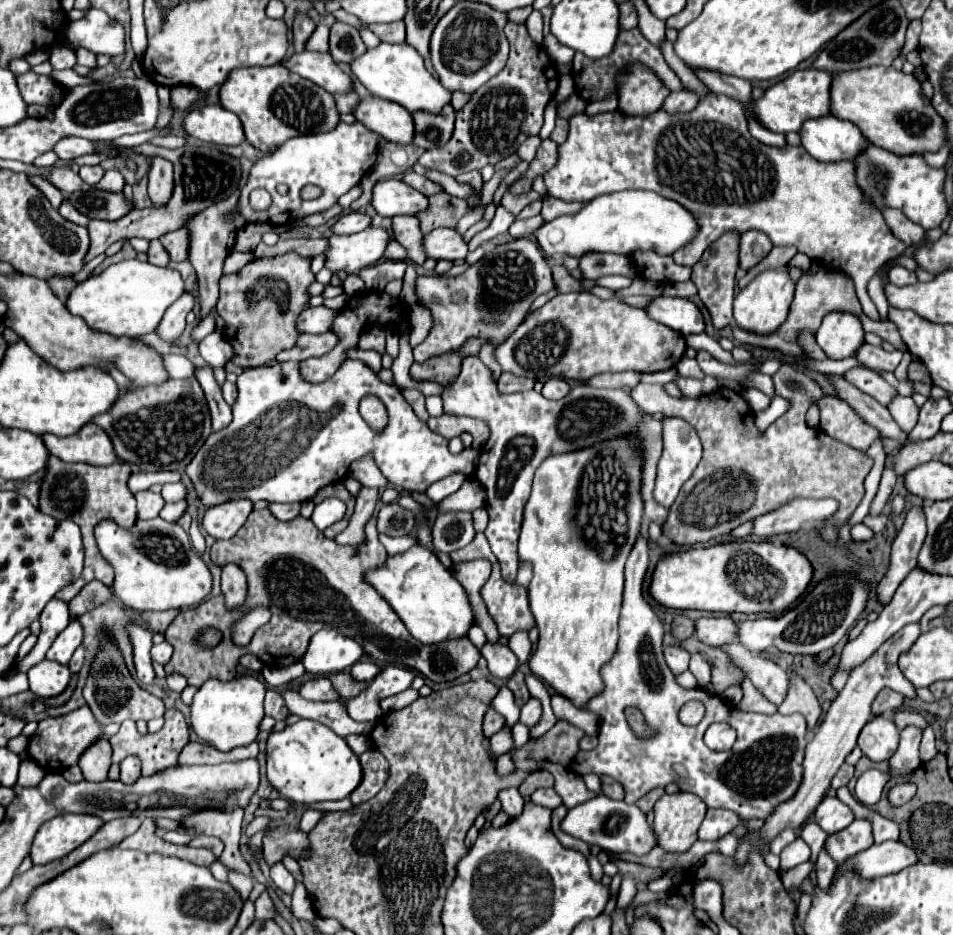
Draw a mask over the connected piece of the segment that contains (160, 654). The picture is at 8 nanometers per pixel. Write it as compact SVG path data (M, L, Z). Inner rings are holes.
M168 641L152 647L152 661L160 663L160 665L166 665L170 661L170 657L172 657L172 645Z

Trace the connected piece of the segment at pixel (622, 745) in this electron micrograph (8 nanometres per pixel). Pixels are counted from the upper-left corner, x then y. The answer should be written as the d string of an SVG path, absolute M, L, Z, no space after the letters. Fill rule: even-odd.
M640 537L626 563L626 587L624 587L624 601L620 609L620 643L618 643L616 655L600 671L604 689L580 707L582 711L592 711L600 717L600 743L592 751L580 751L568 769L578 775L584 775L584 773L610 775L624 787L624 795L626 795L624 801L628 805L636 803L654 787L666 787L668 783L676 783L680 791L690 791L698 795L700 799L704 799L708 807L722 807L722 809L736 811L740 819L764 819L766 815L772 813L772 809L778 803L788 801L796 793L796 787L800 785L802 759L804 759L804 747L806 747L806 719L800 713L762 715L762 713L732 711L732 707L726 701L722 701L718 695L708 695L702 689L682 689L674 681L674 673L664 663L662 623L656 617L656 613L650 609L642 593L646 571L648 571L648 541ZM692 699L706 705L706 715L698 725L688 727L680 723L678 711L686 701L692 701ZM624 707L640 709L640 713L644 715L644 723L652 729L654 735L646 739L638 737L624 717ZM718 721L732 725L738 733L736 745L730 751L712 751L704 743L704 731L712 723L718 723Z

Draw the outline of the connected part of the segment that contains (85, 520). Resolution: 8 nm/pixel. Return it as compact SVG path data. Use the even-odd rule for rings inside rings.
M56 457L48 461L48 473L42 481L42 491L40 491L40 511L56 519L68 519L78 523L82 529L84 549L86 549L82 577L76 583L68 585L64 591L56 593L56 599L68 603L92 579L98 579L104 585L112 583L114 579L112 567L108 567L108 563L104 563L102 555L98 553L94 539L94 525L100 519L116 519L116 523L122 523L122 527L132 527L132 523L136 521L136 499L134 493L128 489L130 475L132 471L130 467L124 467L124 463L118 463L116 467L88 467L86 463L64 463Z

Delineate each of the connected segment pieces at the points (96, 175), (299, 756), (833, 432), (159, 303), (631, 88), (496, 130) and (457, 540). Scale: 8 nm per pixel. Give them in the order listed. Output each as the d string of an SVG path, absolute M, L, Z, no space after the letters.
M94 165L94 167L80 167L80 173L78 173L78 175L82 177L82 181L84 181L84 183L94 185L94 183L98 183L98 181L102 179L104 169L102 169L100 165Z
M300 719L294 725L286 725L284 731L268 737L266 777L282 797L294 803L316 803L348 797L354 787L358 787L362 769L358 757L340 735L316 721Z
M824 393L820 399L814 401L820 409L820 429L830 437L858 449L868 451L874 441L882 441L882 435L864 423L842 399L836 395Z
M130 259L130 261L120 261L116 265L110 265L100 275L82 281L72 291L66 305L70 313L80 315L96 331L104 331L116 337L120 335L140 337L152 333L158 327L164 311L184 291L186 291L184 279L176 269Z
M632 67L632 75L624 75L620 85L618 107L626 115L652 115L670 93L664 91L664 87L644 71L644 67Z
M508 23L504 31L510 41L510 59L504 71L480 87L456 113L456 129L452 139L444 147L426 151L418 159L422 167L436 167L436 171L456 177L472 169L482 169L488 163L496 165L504 157L516 153L530 135L540 133L544 107L558 89L558 69L546 49L530 39L524 25Z
M442 513L432 525L432 545L442 553L452 553L474 539L470 513Z

